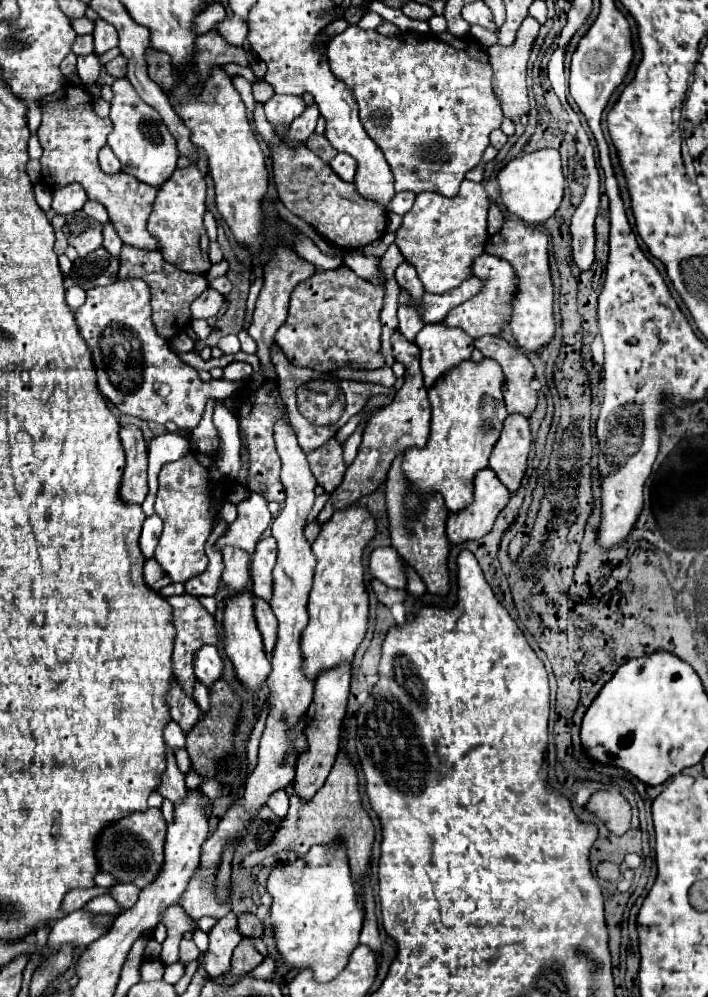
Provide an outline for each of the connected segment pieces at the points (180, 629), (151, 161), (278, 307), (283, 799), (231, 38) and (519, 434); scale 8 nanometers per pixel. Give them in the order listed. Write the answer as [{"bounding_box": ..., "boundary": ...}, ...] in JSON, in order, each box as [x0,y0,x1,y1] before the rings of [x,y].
[{"bounding_box":[167,593,219,697],"boundary":[[[183,593],[183,595],[177,595],[177,597],[169,597],[167,601],[173,607],[173,627],[177,631],[177,635],[175,635],[175,651],[173,651],[173,671],[175,671],[175,677],[179,679],[179,683],[183,685],[183,689],[187,691],[187,695],[191,697],[193,683],[195,683],[193,653],[201,645],[217,645],[219,635],[217,635],[217,629],[215,629],[215,619],[205,611],[205,607],[197,601],[197,597],[191,597],[191,595]]]},{"bounding_box":[109,79,179,187],"boundary":[[[117,79],[113,83],[113,99],[111,99],[111,121],[113,131],[109,135],[109,147],[117,155],[117,159],[123,165],[123,173],[137,177],[139,181],[159,187],[163,181],[167,181],[179,159],[179,151],[175,147],[175,137],[167,131],[165,123],[159,119],[159,113],[143,103],[135,89],[131,87],[129,79]]]},{"bounding_box":[249,247,315,381],"boundary":[[[279,247],[275,249],[271,261],[265,265],[265,275],[263,275],[263,287],[261,287],[261,293],[257,297],[257,303],[255,303],[255,311],[253,311],[253,321],[249,325],[249,335],[257,341],[257,357],[261,359],[261,365],[265,367],[265,379],[271,379],[275,381],[277,375],[275,375],[275,369],[271,365],[271,359],[269,359],[269,345],[271,341],[275,339],[275,333],[277,329],[285,323],[287,319],[287,311],[289,311],[289,299],[291,299],[291,293],[293,289],[307,281],[311,275],[315,273],[315,265],[311,265],[309,261],[301,259],[297,253],[285,249],[285,247]]]},{"bounding_box":[267,789,287,817],"boundary":[[[279,789],[279,791],[275,791],[275,793],[271,793],[271,797],[267,799],[267,805],[269,805],[271,809],[275,809],[275,811],[279,811],[277,815],[279,815],[279,817],[283,817],[285,813],[281,813],[281,807],[283,807],[283,805],[287,805],[287,793],[285,793],[283,789]]]},{"bounding_box":[217,17,248,47],"boundary":[[[225,17],[221,23],[217,23],[219,27],[219,33],[231,43],[237,47],[241,47],[248,34],[248,25],[245,25],[245,21],[241,17]]]},{"bounding_box":[489,413,531,491],"boundary":[[[509,413],[503,421],[503,431],[499,433],[499,443],[491,451],[489,467],[497,473],[499,481],[515,491],[527,469],[527,455],[531,445],[529,421],[519,413]]]}]

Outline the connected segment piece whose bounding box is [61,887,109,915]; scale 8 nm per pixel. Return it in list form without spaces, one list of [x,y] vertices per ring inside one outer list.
[[[91,887],[91,889],[77,889],[77,891],[69,891],[67,895],[65,895],[65,901],[63,901],[63,913],[67,915],[67,913],[73,913],[73,911],[77,911],[77,909],[81,909],[89,899],[93,899],[93,897],[97,897],[97,895],[105,895],[105,893],[109,893],[109,889],[105,889],[105,887]]]

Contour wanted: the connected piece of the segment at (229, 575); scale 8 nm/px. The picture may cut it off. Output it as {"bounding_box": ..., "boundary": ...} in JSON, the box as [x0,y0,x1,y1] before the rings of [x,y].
{"bounding_box":[221,547,249,593],"boundary":[[[235,547],[223,549],[223,563],[225,571],[221,575],[223,583],[233,591],[239,593],[249,583],[249,555],[245,551],[239,551]]]}

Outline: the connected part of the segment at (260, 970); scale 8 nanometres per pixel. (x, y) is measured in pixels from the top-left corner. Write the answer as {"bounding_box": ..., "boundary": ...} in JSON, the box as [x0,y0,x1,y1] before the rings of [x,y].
{"bounding_box":[247,959,277,979],"boundary":[[[265,959],[261,965],[257,965],[253,971],[249,971],[247,975],[253,977],[253,979],[271,979],[273,977],[273,971],[275,971],[277,963],[273,959]]]}

